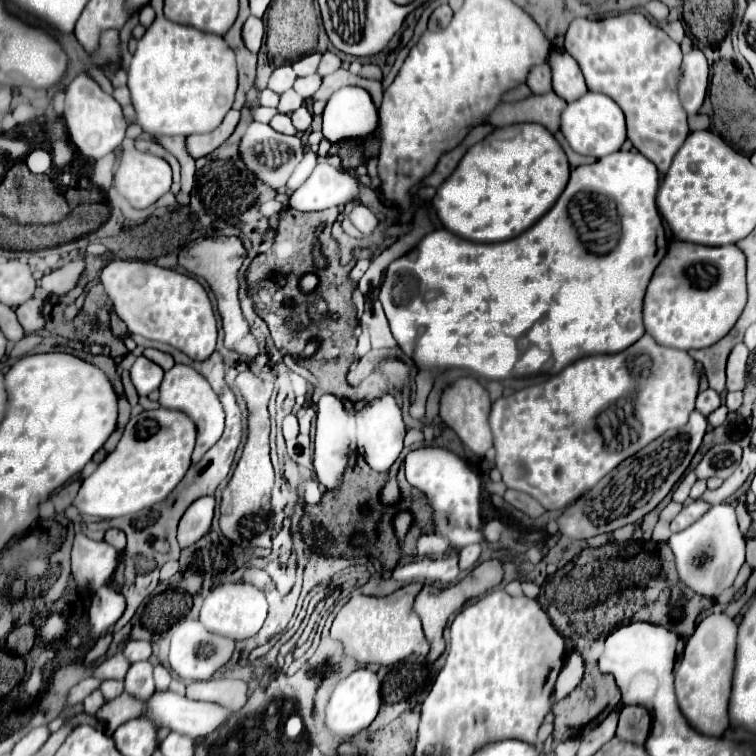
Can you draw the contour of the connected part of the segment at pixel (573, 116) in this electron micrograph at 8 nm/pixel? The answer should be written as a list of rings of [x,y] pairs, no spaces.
[[[587,92],[575,102],[569,102],[567,108],[561,114],[561,132],[569,146],[583,156],[603,158],[607,154],[613,154],[621,148],[625,142],[625,116],[621,108],[605,94],[599,92]]]

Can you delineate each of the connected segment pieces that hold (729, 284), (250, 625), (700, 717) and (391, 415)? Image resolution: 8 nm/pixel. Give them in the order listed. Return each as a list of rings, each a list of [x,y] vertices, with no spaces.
[[[677,242],[653,272],[643,300],[643,326],[657,344],[699,350],[719,342],[735,326],[747,302],[745,254],[735,246],[707,248]]]
[[[237,582],[237,584],[221,584],[213,588],[211,594],[203,602],[199,620],[209,632],[215,632],[219,636],[227,636],[233,640],[245,640],[245,638],[255,636],[261,630],[265,616],[267,616],[265,594],[253,584]]]
[[[723,612],[709,614],[699,622],[695,634],[685,644],[685,656],[675,672],[677,702],[687,722],[705,736],[721,738],[729,726],[727,704],[731,694],[731,676],[735,664],[737,624]]]
[[[391,394],[371,400],[357,412],[357,450],[363,454],[365,462],[377,472],[389,472],[393,462],[399,458],[403,450],[405,424],[401,416],[401,408]]]

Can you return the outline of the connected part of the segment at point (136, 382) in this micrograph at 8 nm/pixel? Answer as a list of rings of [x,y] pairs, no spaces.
[[[139,356],[135,360],[131,368],[131,382],[137,388],[139,396],[147,396],[153,390],[157,390],[161,380],[163,380],[163,370],[155,362],[147,360],[145,356]]]

